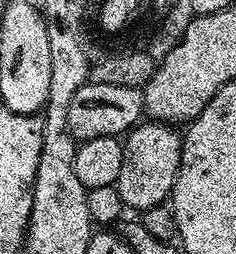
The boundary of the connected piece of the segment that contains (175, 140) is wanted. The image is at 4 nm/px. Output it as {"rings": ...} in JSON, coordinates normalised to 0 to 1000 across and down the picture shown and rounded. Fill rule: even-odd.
{"rings":[[[602,476],[530,535],[517,598],[525,650],[508,650],[496,713],[521,803],[572,839],[691,811],[737,756],[746,697],[771,630],[775,535],[733,496],[665,476]]]}

